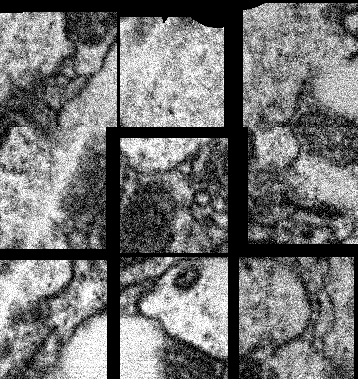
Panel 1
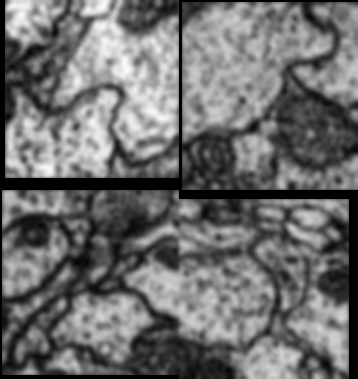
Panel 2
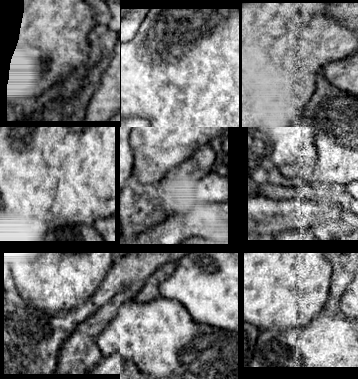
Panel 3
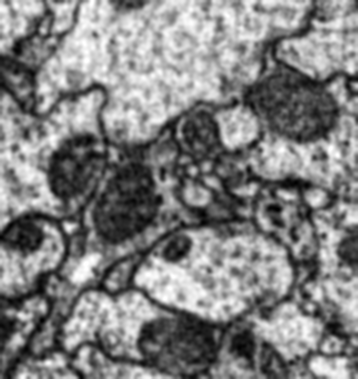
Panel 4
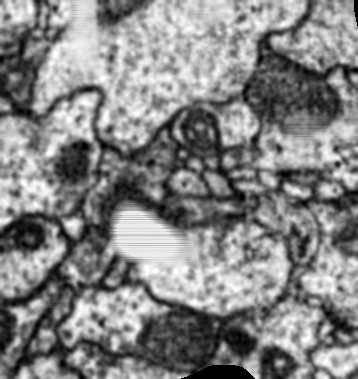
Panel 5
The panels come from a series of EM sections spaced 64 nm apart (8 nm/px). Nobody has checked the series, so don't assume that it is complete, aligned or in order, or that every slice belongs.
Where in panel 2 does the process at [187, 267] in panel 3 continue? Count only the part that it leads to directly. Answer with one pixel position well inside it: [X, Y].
[212, 300]

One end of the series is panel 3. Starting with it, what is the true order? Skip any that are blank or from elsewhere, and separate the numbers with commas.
3, 2, 5, 4, 1

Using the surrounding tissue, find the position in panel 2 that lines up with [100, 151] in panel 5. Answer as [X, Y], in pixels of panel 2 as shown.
[117, 145]

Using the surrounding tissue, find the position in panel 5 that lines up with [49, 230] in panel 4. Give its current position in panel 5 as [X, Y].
[49, 224]

